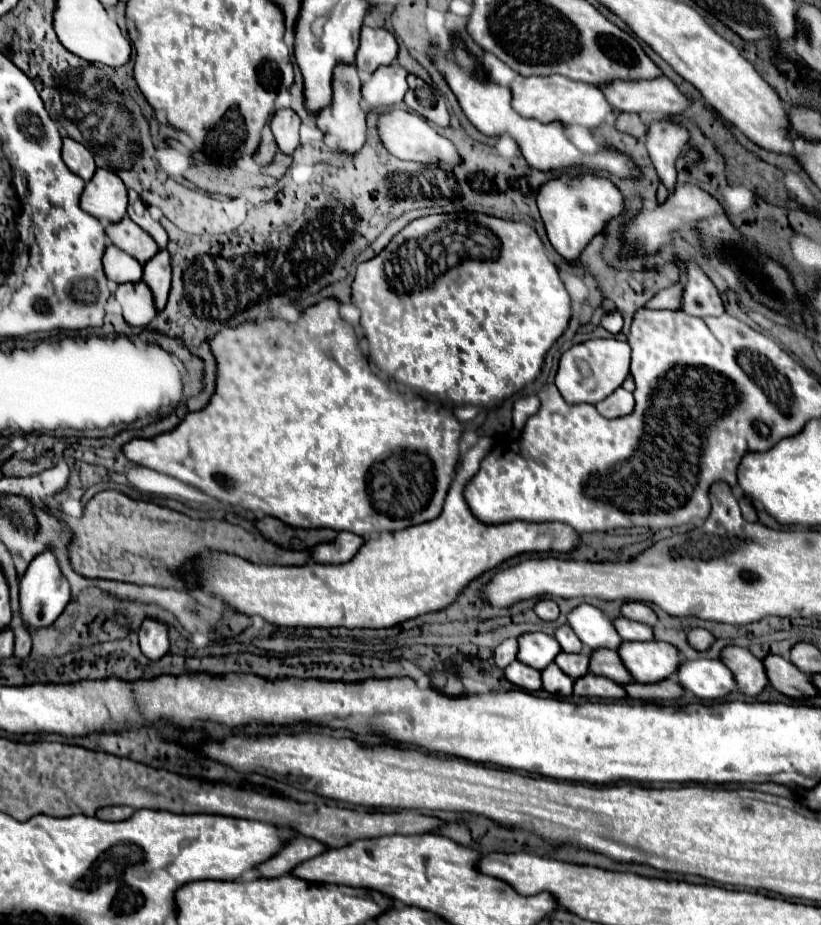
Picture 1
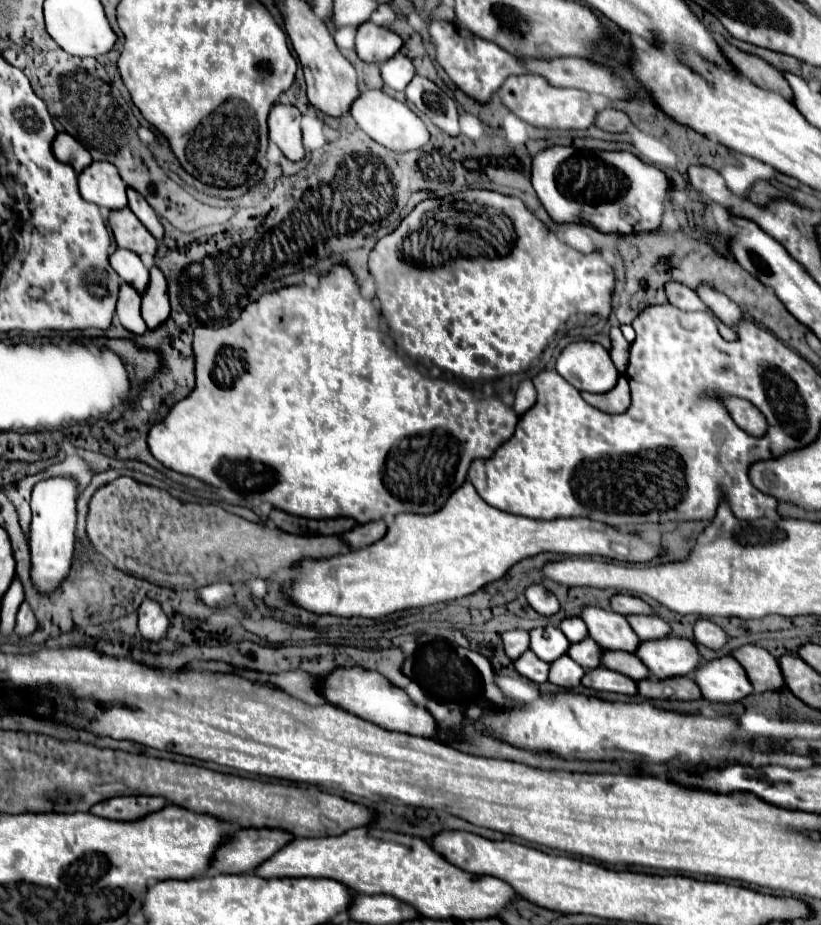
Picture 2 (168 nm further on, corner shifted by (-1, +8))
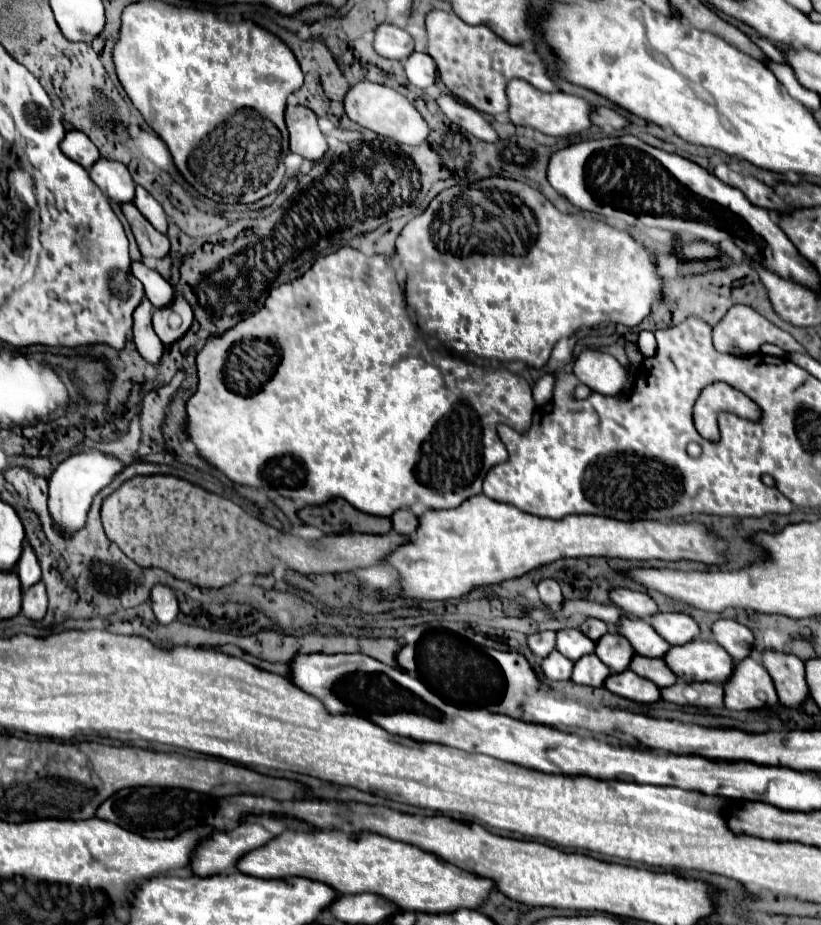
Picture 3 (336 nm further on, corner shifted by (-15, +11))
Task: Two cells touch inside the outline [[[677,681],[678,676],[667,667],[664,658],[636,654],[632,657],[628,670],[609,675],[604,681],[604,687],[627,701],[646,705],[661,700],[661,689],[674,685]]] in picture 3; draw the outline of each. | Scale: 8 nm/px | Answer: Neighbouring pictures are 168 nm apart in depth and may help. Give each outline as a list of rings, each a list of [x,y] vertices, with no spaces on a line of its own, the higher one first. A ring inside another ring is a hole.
[[[636,654],[632,657],[628,669],[633,670],[642,678],[651,680],[659,689],[667,688],[678,681],[678,676],[667,667],[664,658],[649,658]]]
[[[628,669],[624,672],[612,673],[604,681],[604,687],[608,692],[617,694],[627,701],[638,703],[638,705],[654,704],[661,700],[661,689]]]

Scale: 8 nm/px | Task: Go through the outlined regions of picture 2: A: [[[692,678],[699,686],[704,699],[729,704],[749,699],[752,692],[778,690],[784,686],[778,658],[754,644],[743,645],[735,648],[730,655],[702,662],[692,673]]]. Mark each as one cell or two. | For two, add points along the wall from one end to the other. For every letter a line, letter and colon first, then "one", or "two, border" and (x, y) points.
A: two, border (730, 655), (744, 668), (744, 672), (754, 691)

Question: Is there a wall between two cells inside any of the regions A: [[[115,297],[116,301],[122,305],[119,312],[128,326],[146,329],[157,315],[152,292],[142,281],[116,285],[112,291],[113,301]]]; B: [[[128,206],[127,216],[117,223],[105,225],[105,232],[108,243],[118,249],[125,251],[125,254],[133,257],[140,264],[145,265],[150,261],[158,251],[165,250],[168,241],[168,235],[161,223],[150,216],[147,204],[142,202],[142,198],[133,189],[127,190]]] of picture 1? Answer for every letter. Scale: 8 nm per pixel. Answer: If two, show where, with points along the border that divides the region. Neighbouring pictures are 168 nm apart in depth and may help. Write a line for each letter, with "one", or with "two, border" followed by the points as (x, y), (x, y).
A: one
B: two, border (127, 215), (144, 231), (161, 249)

